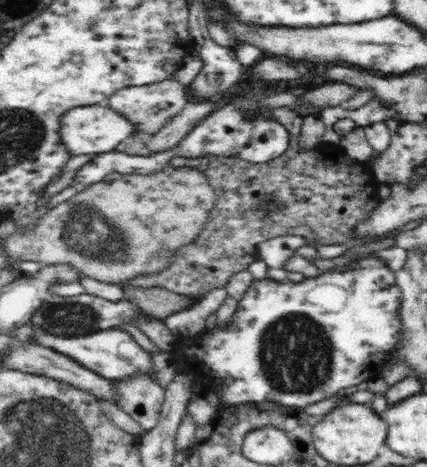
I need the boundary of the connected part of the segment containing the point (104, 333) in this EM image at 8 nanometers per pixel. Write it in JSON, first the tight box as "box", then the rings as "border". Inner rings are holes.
{"box":[29,325,154,381],"border":[[[29,325],[29,333],[34,343],[42,344],[56,350],[58,353],[67,355],[80,365],[111,381],[122,381],[122,379],[130,377],[132,373],[143,373],[148,377],[152,377],[152,373],[154,373],[150,354],[124,330],[102,329],[102,331],[90,333],[90,335],[58,337],[57,335],[48,333],[41,327]]]}

